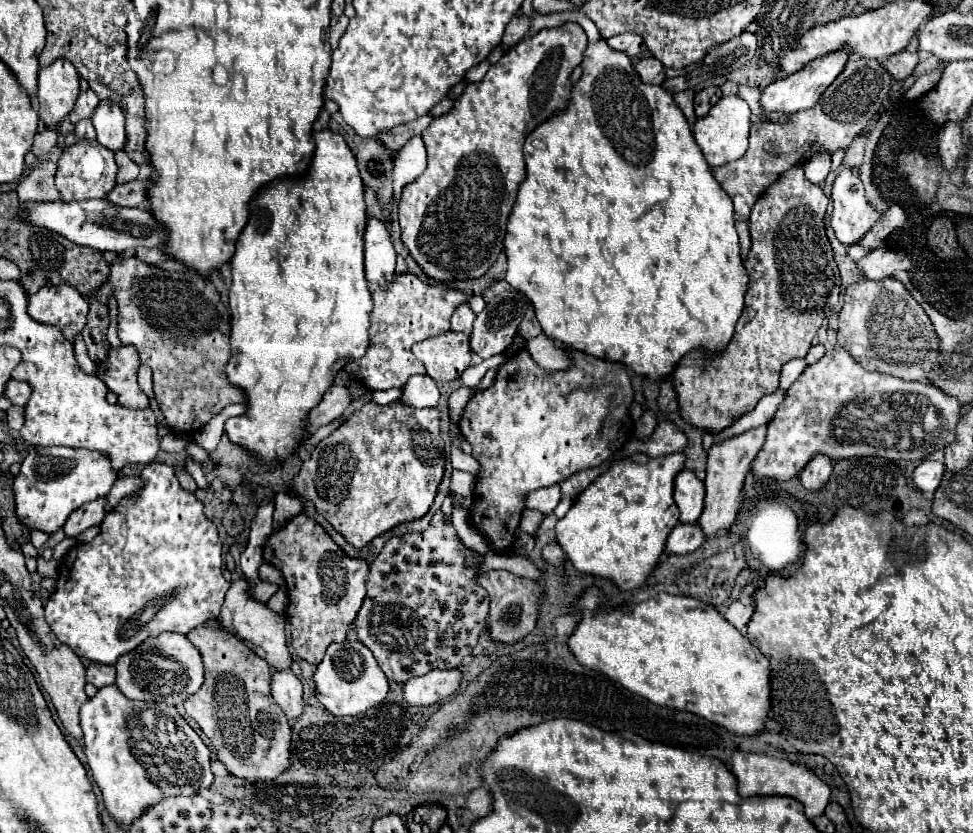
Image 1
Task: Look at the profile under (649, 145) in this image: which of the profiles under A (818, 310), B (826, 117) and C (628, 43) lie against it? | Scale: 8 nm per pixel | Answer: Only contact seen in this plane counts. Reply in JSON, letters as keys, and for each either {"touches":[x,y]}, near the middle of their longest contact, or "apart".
{"A":{"touches":[733,329]},"B":{"touches":[725,192]},"C":{"touches":[620,51]}}

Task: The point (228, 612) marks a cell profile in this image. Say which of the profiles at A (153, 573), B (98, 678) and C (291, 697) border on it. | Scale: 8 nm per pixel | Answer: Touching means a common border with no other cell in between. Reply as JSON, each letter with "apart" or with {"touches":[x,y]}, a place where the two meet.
{"A":{"touches":[223,600]},"B":"apart","C":{"touches":[281,669]}}

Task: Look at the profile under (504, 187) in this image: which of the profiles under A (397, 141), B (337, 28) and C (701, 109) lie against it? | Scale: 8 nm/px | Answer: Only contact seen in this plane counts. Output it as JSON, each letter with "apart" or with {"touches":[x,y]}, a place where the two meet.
{"A":{"touches":[428,126]},"B":"apart","C":"apart"}

